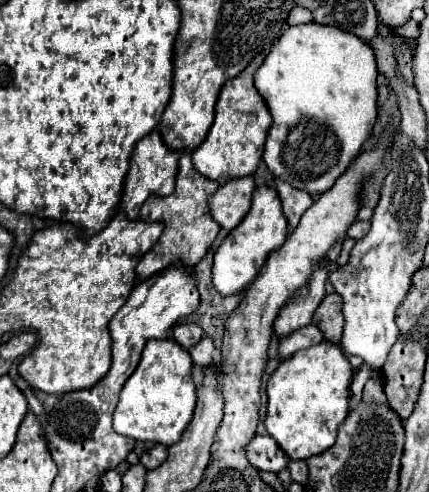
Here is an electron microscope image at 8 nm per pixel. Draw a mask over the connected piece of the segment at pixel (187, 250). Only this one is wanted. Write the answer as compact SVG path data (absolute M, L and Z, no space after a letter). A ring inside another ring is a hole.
M190 151L180 153L174 193L168 197L150 197L144 201L144 205L140 209L138 219L148 221L148 223L162 221L164 231L162 231L160 241L146 255L142 255L140 263L136 265L136 281L138 283L156 275L158 271L172 267L174 263L182 263L186 269L196 267L200 263L200 259L208 253L208 247L214 243L214 239L220 231L220 225L214 219L210 219L210 209L208 209L208 197L212 193L216 193L218 185L194 171L190 155L192 155Z

